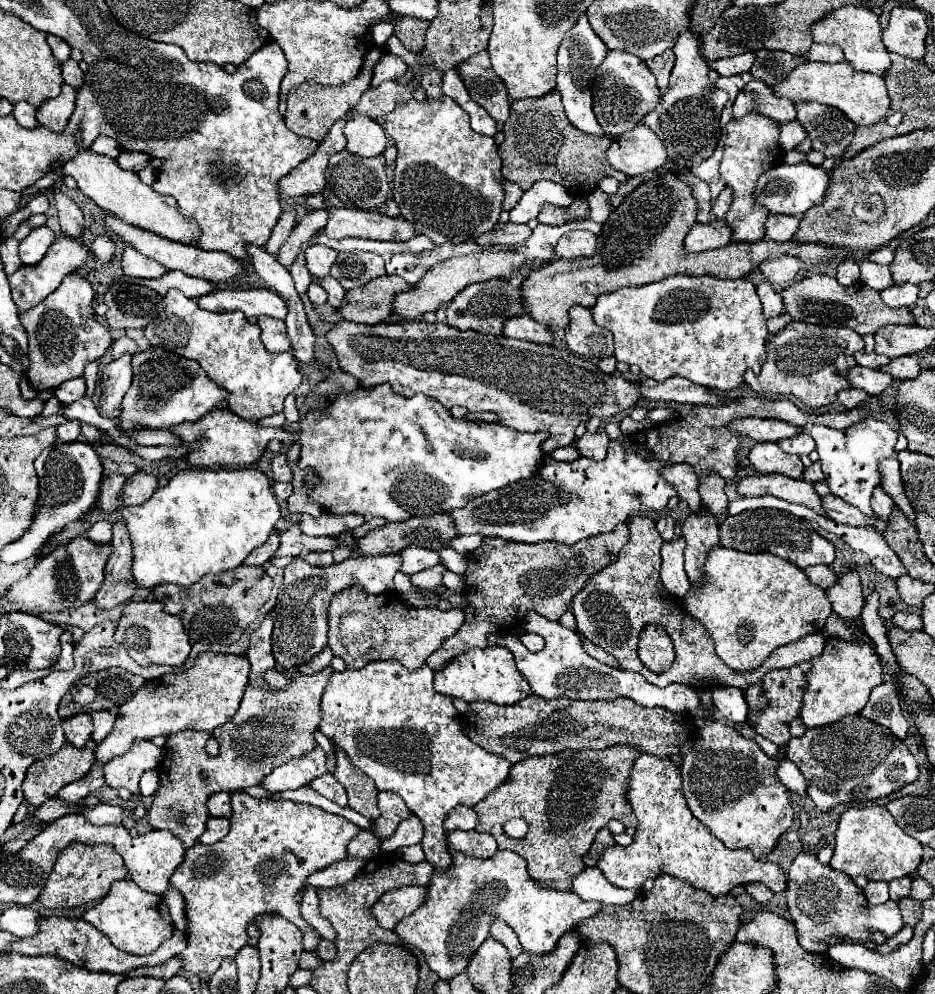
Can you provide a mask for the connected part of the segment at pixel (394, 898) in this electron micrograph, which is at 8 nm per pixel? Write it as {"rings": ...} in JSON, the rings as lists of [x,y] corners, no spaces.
{"rings":[[[400,887],[384,893],[374,905],[372,915],[382,929],[394,929],[394,925],[416,911],[426,899],[426,887]]]}

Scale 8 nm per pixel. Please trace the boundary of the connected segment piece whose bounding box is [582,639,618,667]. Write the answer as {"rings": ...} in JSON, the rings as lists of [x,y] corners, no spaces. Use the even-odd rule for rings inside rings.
{"rings":[[[582,639],[582,647],[584,647],[584,651],[586,651],[590,657],[594,657],[594,659],[598,659],[598,661],[610,665],[610,667],[618,667],[618,663],[616,663],[616,659],[614,659],[612,655],[604,653],[600,647],[596,647],[596,645],[590,643],[588,639]]]}

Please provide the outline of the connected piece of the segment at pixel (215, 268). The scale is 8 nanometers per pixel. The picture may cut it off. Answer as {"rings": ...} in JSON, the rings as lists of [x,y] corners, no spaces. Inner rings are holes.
{"rings":[[[108,213],[108,219],[106,219],[106,225],[110,227],[110,231],[114,235],[118,235],[122,241],[130,243],[134,249],[138,249],[142,255],[150,257],[150,259],[156,259],[160,265],[164,265],[166,269],[178,269],[190,277],[202,277],[206,281],[212,281],[212,283],[220,283],[220,281],[238,281],[246,275],[246,265],[242,261],[238,261],[236,257],[228,255],[228,253],[216,253],[216,251],[204,251],[200,247],[194,247],[194,245],[184,245],[184,243],[172,243],[164,237],[156,237],[148,231],[140,231],[138,227],[132,227],[128,223],[124,223],[122,219],[116,219],[114,215]]]}

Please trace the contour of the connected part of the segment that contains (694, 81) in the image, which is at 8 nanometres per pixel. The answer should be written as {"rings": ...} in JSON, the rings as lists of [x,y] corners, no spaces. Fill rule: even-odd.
{"rings":[[[684,31],[672,51],[676,55],[676,65],[670,75],[670,85],[660,91],[658,105],[642,119],[642,123],[662,139],[668,161],[674,163],[674,167],[680,171],[690,171],[694,165],[708,159],[716,149],[720,137],[720,113],[728,101],[728,93],[710,83],[710,67],[700,53],[696,35]]]}

